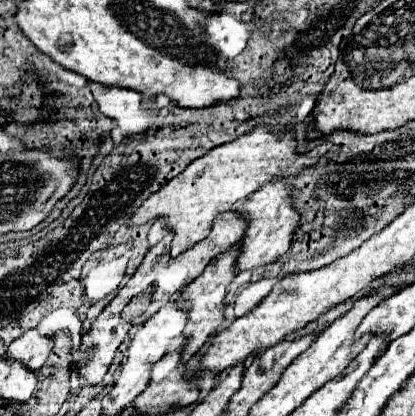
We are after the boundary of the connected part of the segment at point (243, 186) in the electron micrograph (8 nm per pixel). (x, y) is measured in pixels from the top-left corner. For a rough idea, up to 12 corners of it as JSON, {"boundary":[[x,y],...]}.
{"boundary":[[259,123],[189,163],[131,217],[167,215],[171,257],[271,177],[315,165]]}

